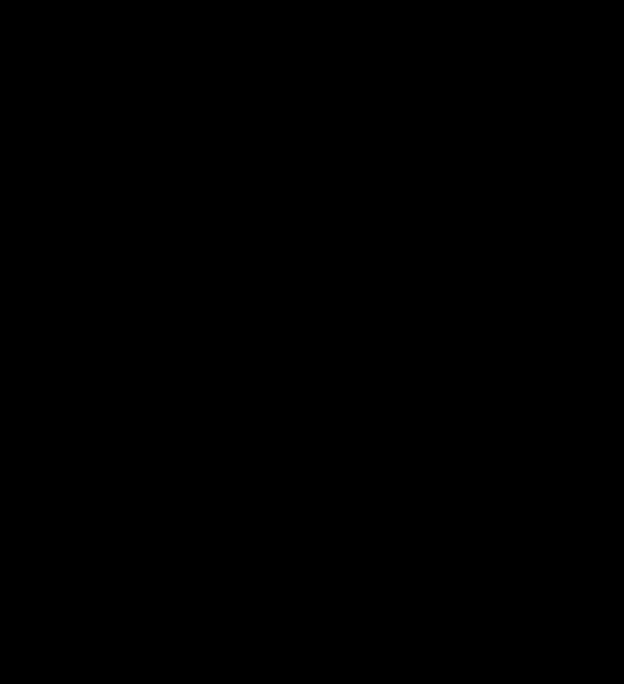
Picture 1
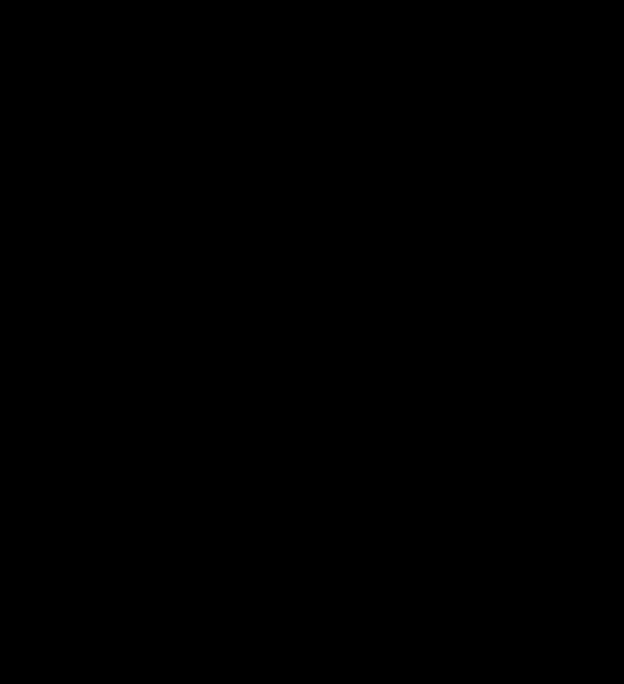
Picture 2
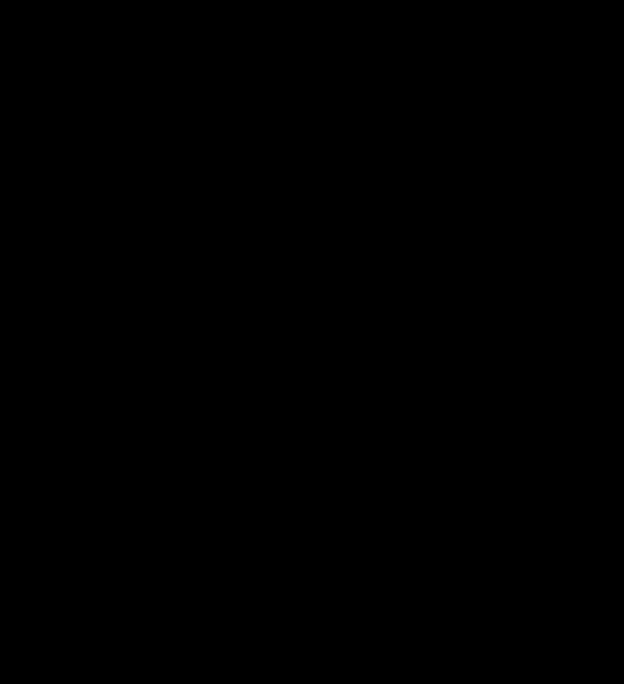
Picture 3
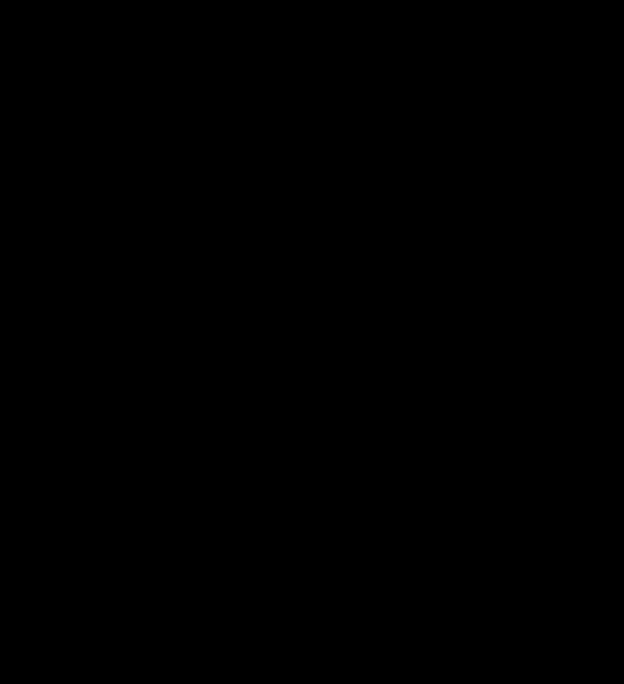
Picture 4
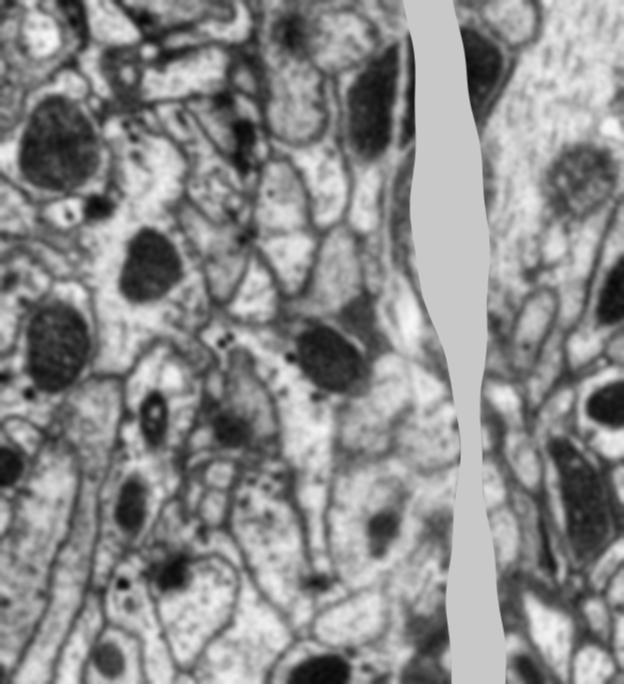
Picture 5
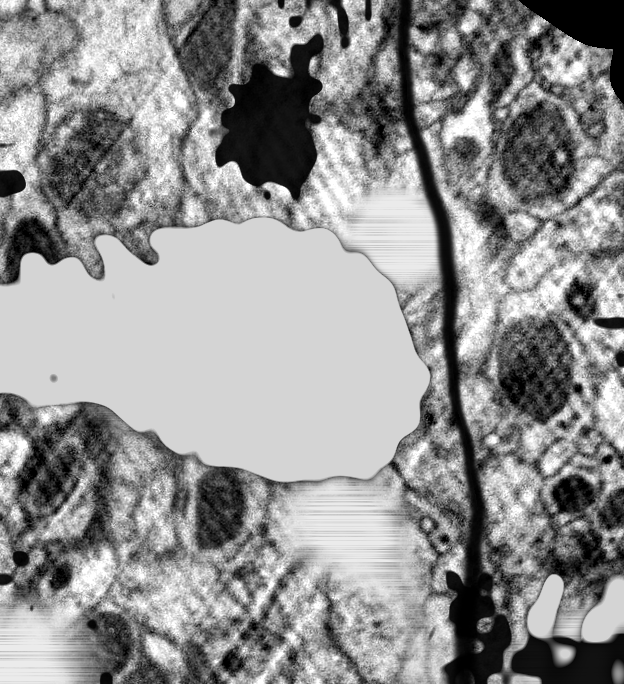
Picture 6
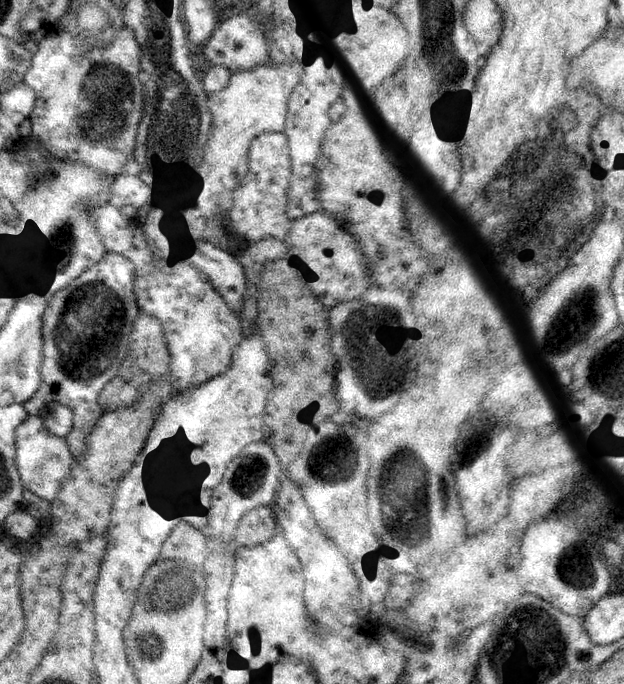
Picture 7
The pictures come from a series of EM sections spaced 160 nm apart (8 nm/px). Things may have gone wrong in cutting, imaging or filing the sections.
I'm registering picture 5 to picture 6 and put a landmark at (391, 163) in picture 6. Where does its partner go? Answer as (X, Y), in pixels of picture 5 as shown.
(243, 161)

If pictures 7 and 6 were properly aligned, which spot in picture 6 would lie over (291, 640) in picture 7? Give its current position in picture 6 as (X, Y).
(330, 645)

